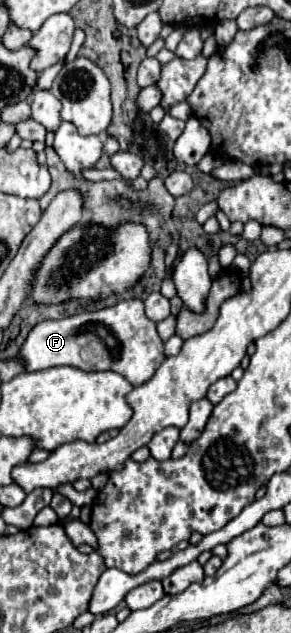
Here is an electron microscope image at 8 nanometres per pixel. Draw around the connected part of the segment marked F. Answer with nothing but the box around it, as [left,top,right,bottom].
[16,298,166,386]

